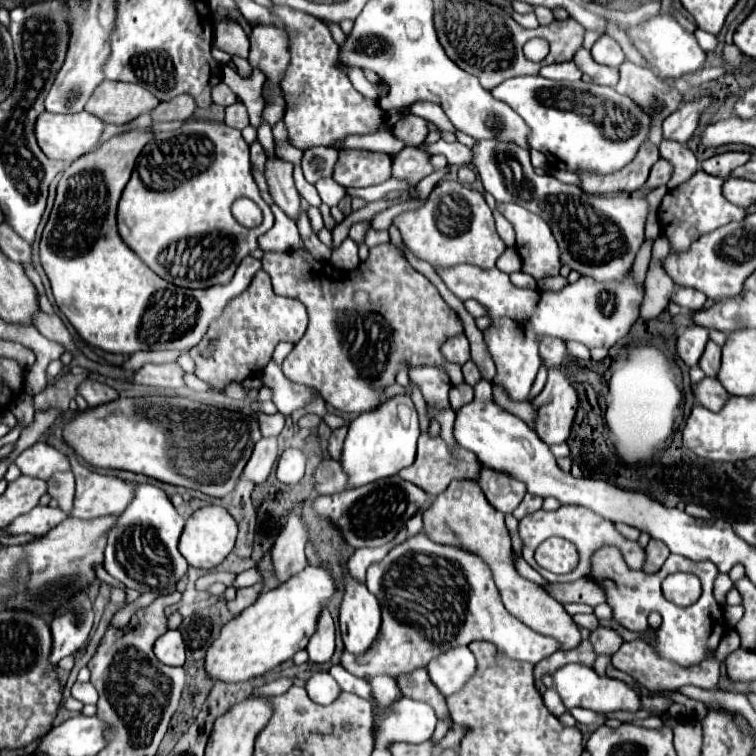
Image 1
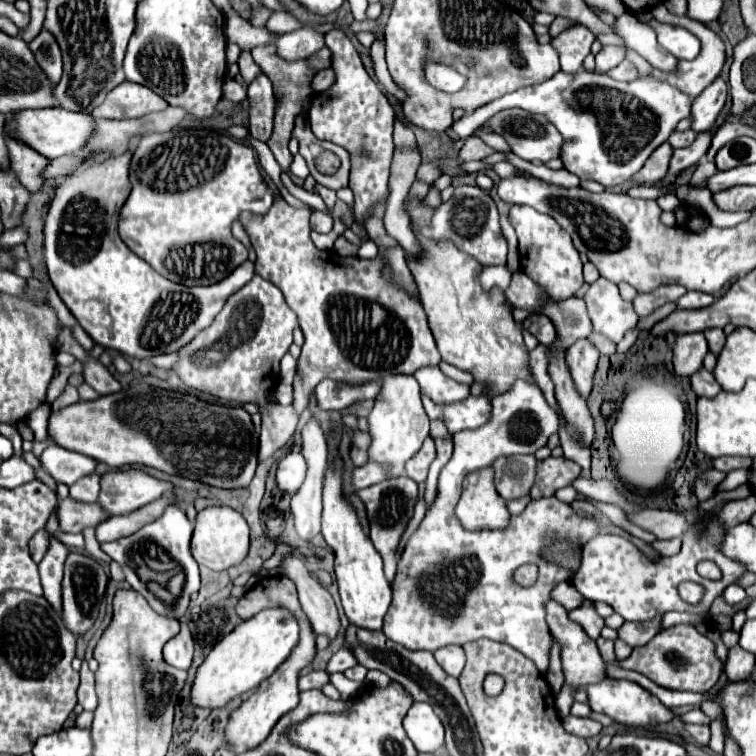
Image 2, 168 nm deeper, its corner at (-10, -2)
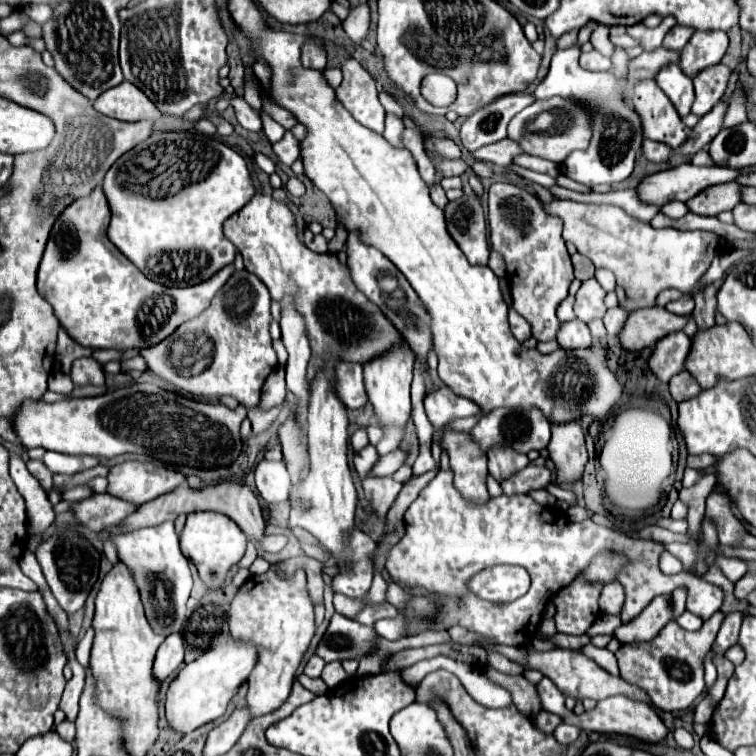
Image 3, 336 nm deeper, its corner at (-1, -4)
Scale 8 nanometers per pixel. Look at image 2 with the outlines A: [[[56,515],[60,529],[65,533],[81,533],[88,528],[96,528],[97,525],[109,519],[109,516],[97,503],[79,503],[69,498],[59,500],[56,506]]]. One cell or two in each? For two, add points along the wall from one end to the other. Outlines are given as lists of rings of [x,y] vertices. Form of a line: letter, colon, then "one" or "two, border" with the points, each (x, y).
A: one

